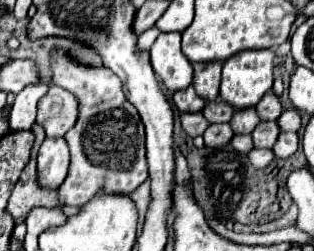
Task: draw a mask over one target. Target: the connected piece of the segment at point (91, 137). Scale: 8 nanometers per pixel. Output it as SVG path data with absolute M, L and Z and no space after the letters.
M55 51L51 59L55 85L77 95L81 103L79 119L65 135L71 149L71 167L59 187L59 197L67 205L85 205L99 189L131 195L147 179L145 129L137 109L125 99L119 77L105 67L85 67L63 51Z

